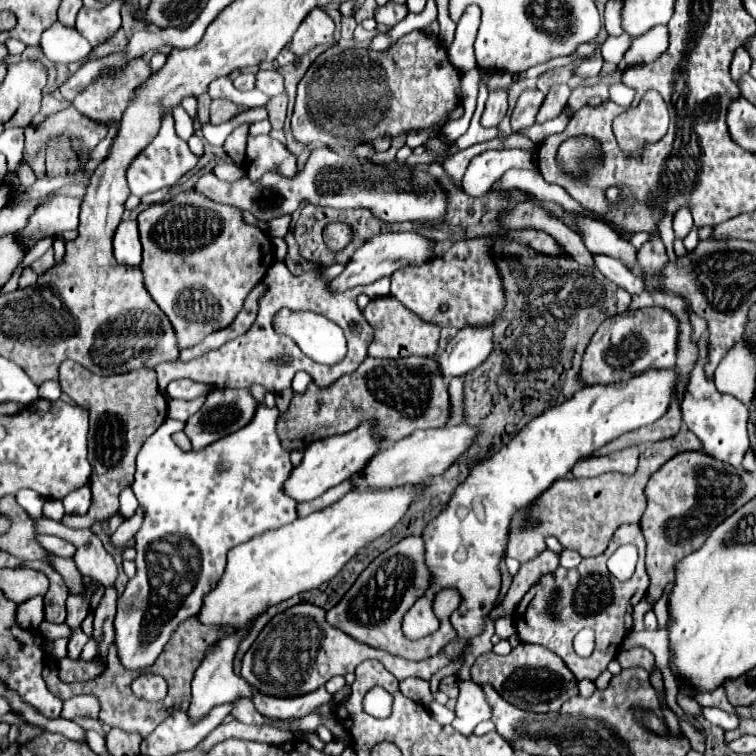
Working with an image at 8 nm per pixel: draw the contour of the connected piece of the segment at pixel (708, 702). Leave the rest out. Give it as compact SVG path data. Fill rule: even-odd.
M717 688L715 692L705 692L703 696L699 696L697 700L701 706L713 706L713 708L721 708L721 710L731 710L735 712L735 708L729 704L725 688Z

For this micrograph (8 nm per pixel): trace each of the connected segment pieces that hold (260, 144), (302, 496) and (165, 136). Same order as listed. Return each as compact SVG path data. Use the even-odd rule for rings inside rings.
M257 136L247 140L247 164L251 162L255 162L255 176L249 176L251 180L261 178L265 172L279 172L283 178L287 178L287 166L291 166L295 174L299 168L297 156L271 136Z
M365 422L353 432L341 434L341 436L329 436L329 438L309 444L303 450L303 458L301 458L299 466L293 466L291 476L283 484L285 496L289 496L295 502L309 502L309 500L319 498L329 488L341 484L355 472L359 472L359 468L363 468L363 464L367 464L371 454L375 454L381 448L381 440L373 438L371 428L373 428L373 422Z
M165 118L159 134L153 138L153 142L143 148L139 152L139 156L131 162L129 170L127 170L127 180L129 180L129 188L135 196L145 196L149 192L155 192L163 186L173 186L183 174L187 174L191 168L195 168L199 162L199 158L189 150L187 142L181 140L175 132L175 120L173 118Z

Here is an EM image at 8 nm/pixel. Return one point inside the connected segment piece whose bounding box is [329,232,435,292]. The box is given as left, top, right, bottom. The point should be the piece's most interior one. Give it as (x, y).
(382, 255)

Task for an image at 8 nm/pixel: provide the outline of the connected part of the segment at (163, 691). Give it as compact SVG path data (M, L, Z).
M143 674L131 684L137 698L149 700L149 702L161 702L167 696L167 682L163 676L157 674Z

